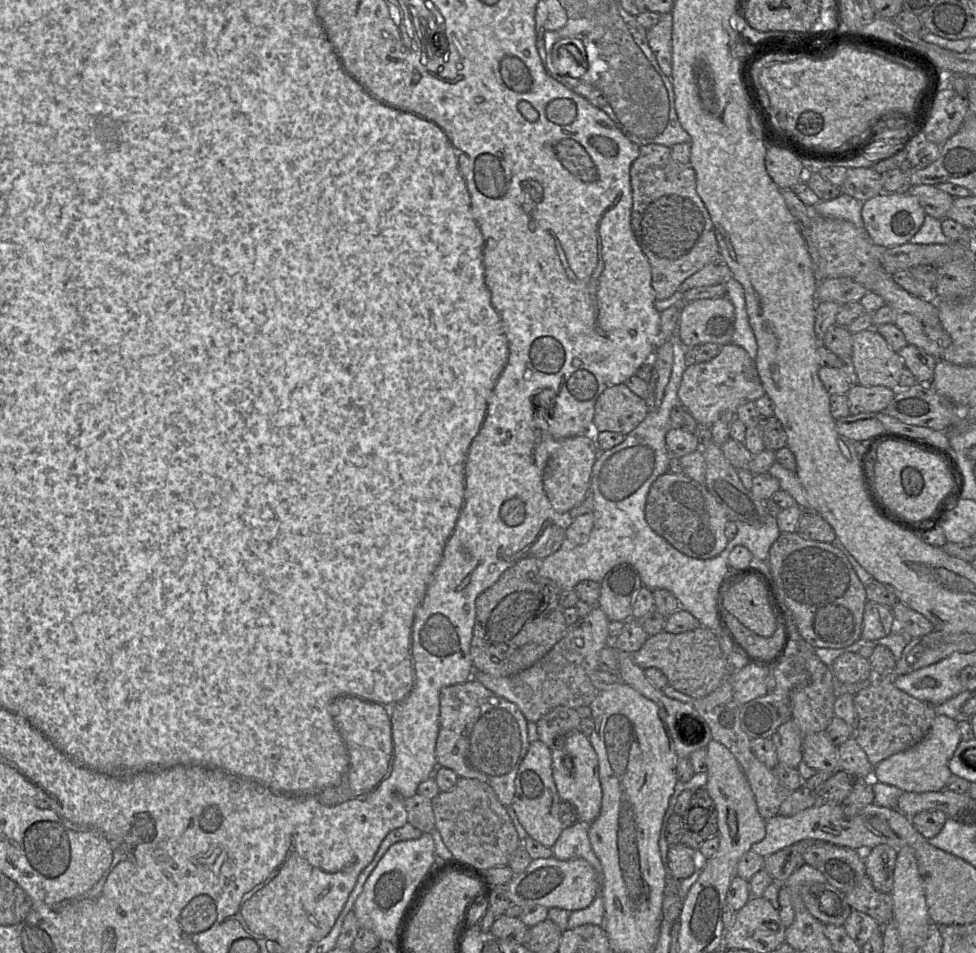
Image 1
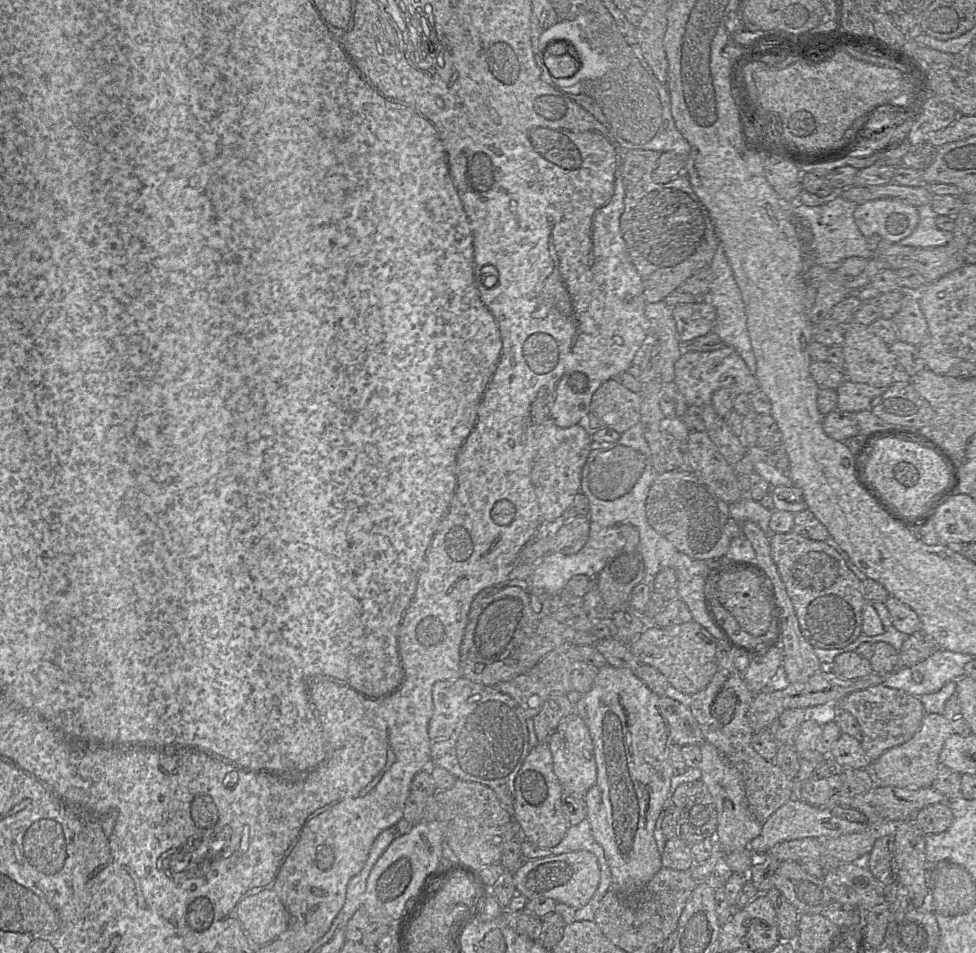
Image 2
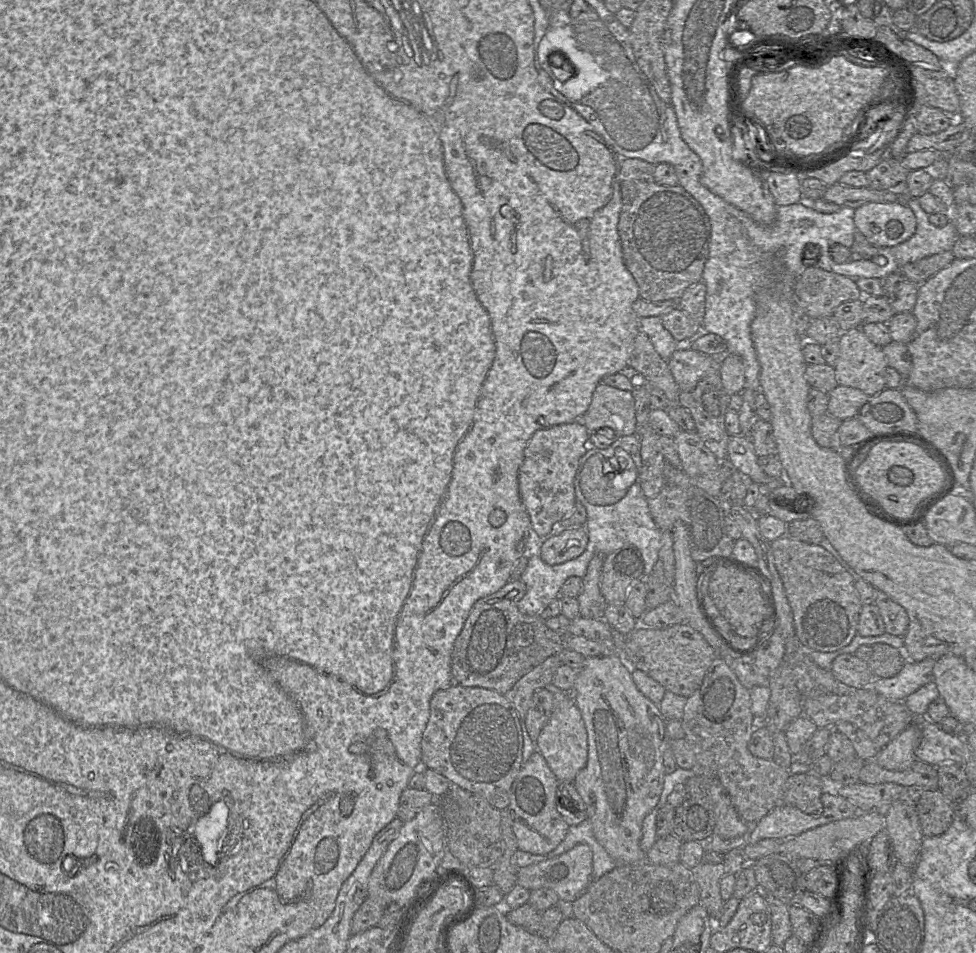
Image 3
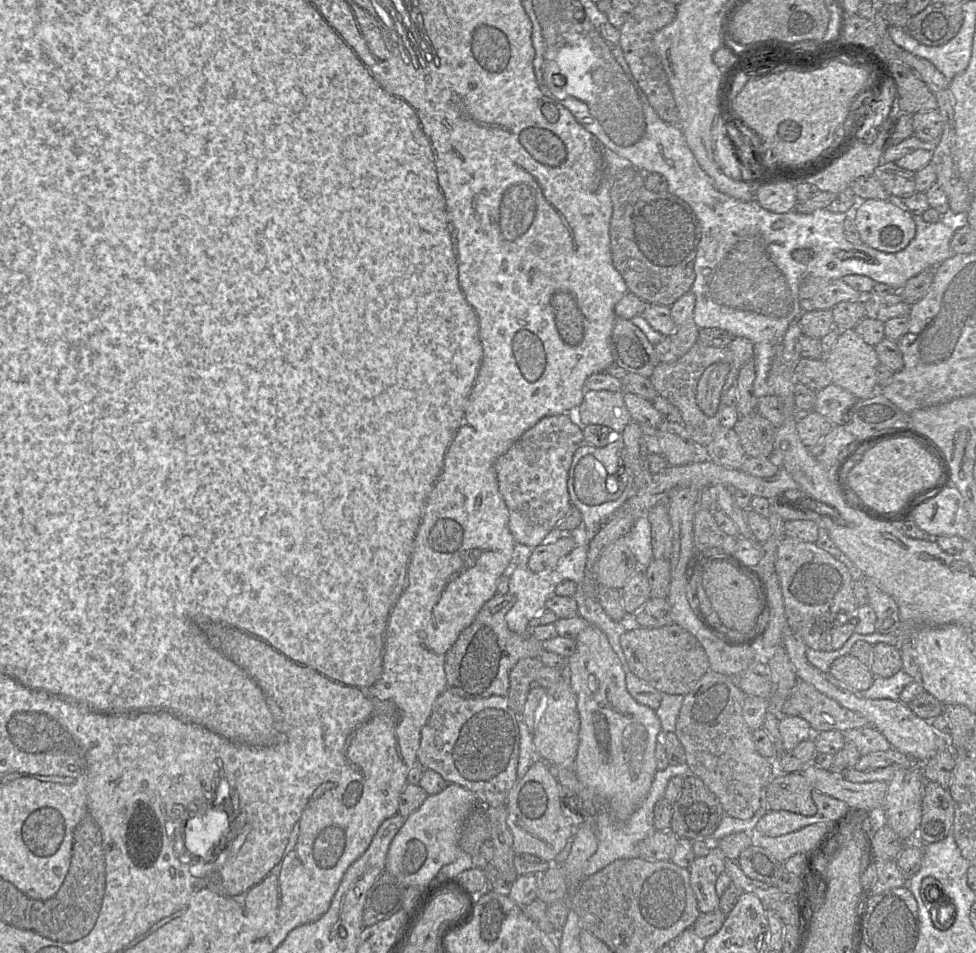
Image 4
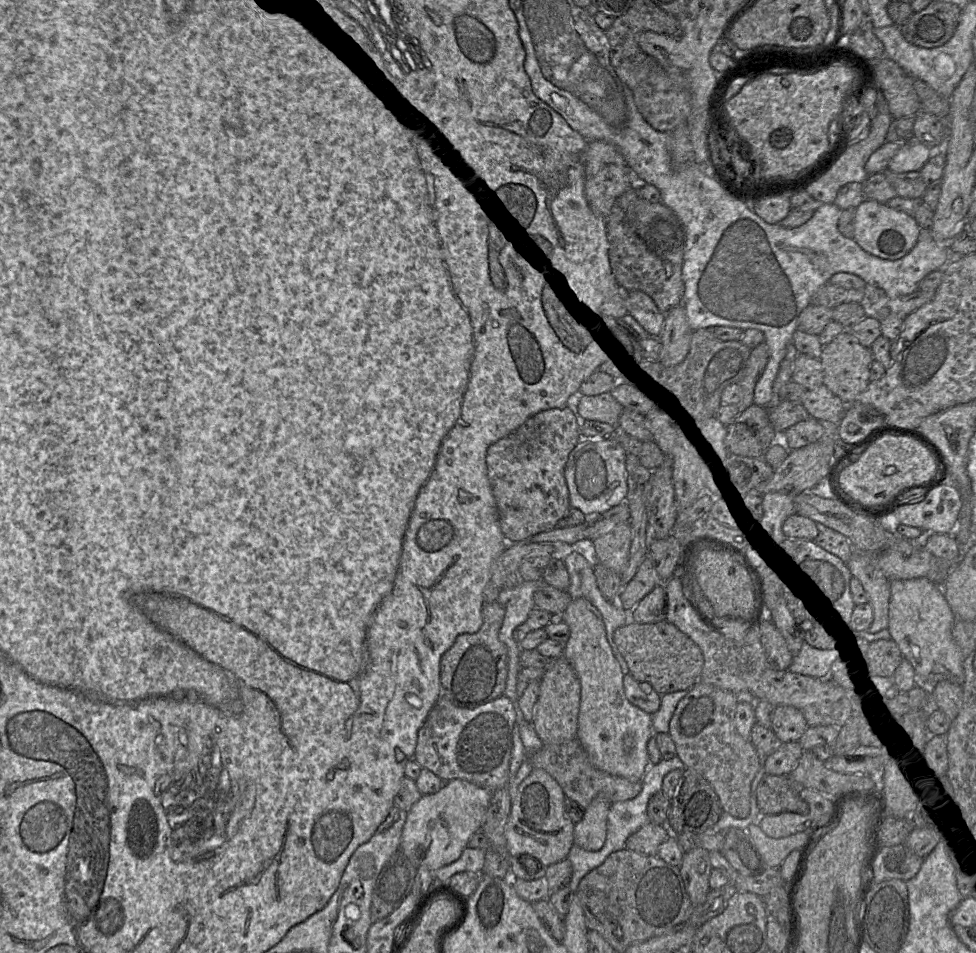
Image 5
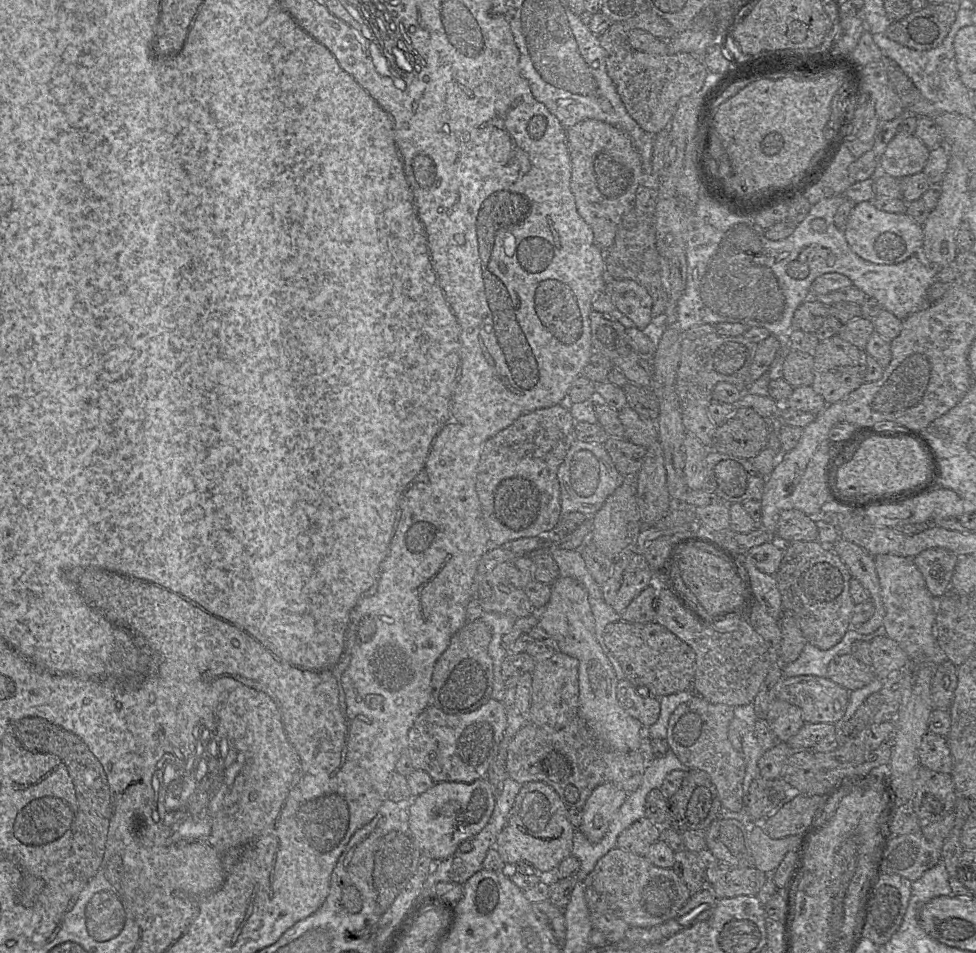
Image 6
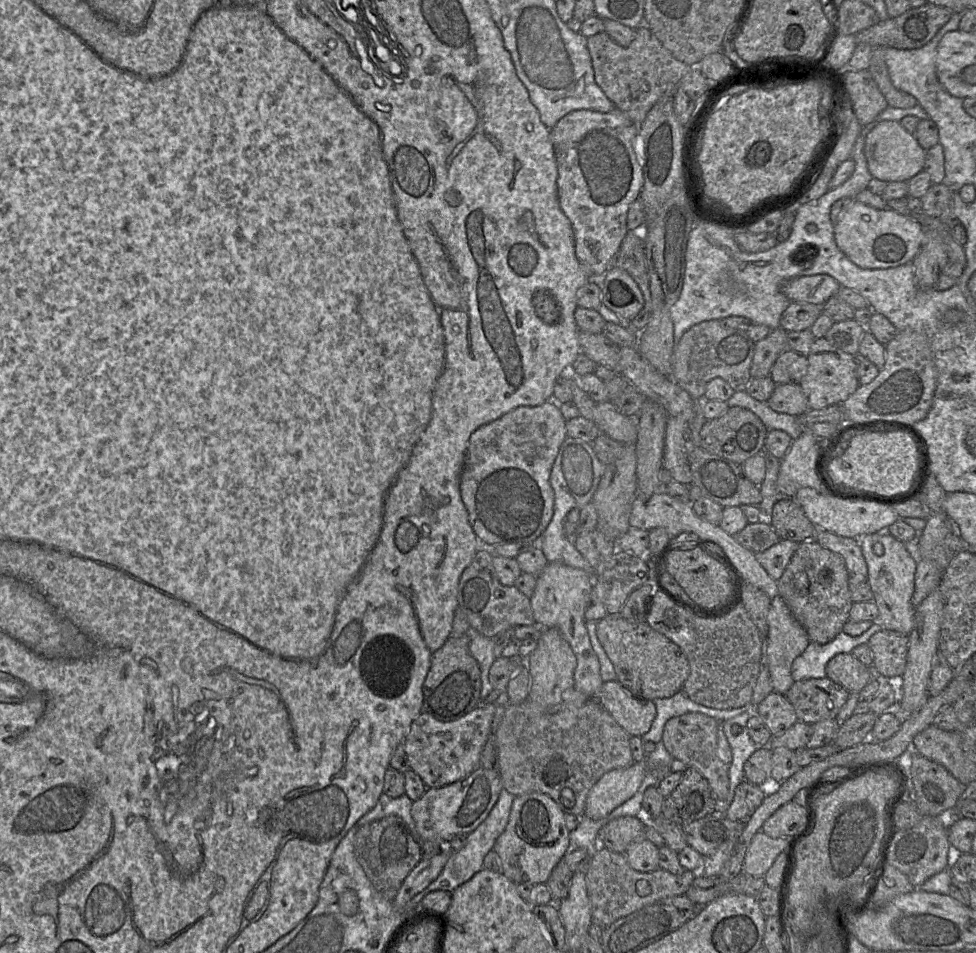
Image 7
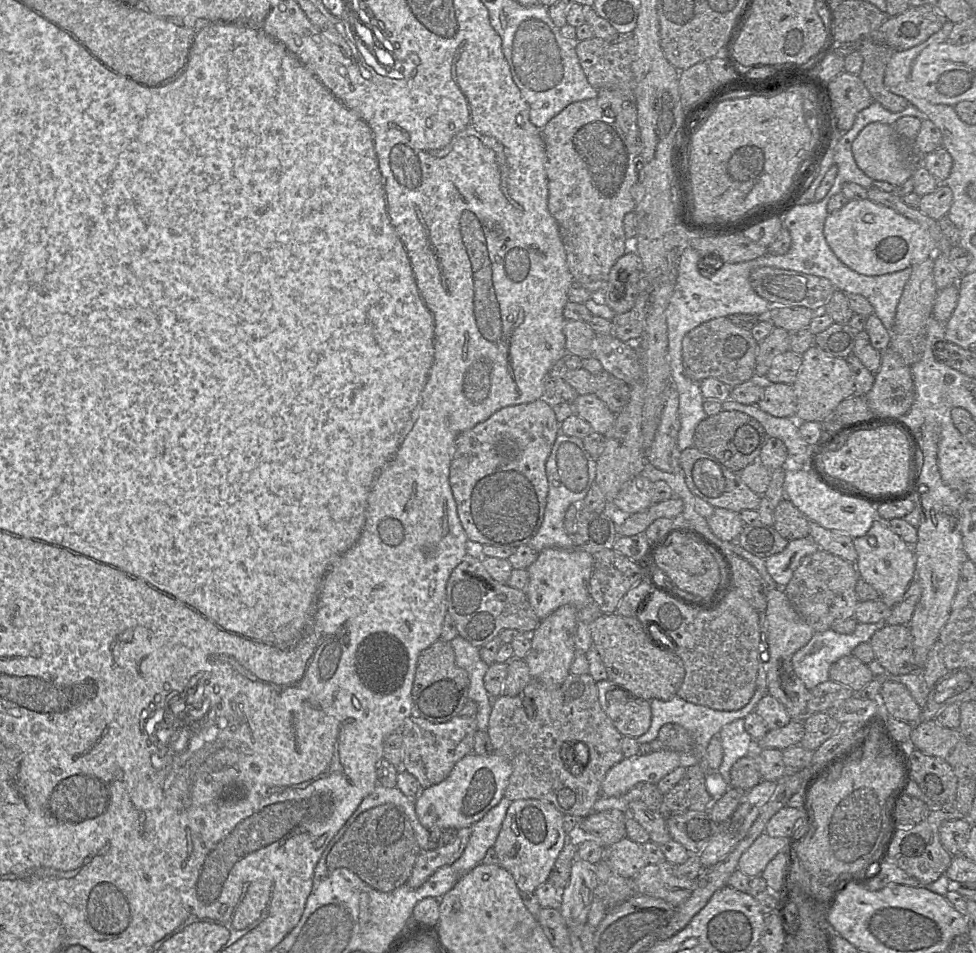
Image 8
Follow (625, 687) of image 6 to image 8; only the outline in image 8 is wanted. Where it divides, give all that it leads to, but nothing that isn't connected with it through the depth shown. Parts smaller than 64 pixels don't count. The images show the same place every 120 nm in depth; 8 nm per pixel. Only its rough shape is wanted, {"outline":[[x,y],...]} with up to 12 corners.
{"outline":[[609,680],[597,683],[599,703],[622,736],[651,725],[649,701]]}

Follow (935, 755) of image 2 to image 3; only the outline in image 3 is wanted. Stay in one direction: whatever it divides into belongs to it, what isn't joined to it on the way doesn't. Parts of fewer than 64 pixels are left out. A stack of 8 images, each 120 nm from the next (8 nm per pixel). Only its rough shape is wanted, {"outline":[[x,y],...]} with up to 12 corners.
{"outline":[[912,724],[874,760],[887,770],[907,770],[917,760],[920,728]]}

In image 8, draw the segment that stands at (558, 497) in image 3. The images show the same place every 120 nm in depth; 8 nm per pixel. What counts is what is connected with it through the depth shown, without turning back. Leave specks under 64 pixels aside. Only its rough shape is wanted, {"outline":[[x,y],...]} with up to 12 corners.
{"outline":[[543,399],[456,439],[449,482],[469,540],[528,545],[560,433]]}

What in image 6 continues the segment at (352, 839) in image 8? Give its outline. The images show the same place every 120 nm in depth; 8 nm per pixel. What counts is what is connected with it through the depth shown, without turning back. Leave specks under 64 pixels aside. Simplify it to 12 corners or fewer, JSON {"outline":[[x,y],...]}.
{"outline":[[407,832],[377,842],[373,882],[381,914],[415,875]]}

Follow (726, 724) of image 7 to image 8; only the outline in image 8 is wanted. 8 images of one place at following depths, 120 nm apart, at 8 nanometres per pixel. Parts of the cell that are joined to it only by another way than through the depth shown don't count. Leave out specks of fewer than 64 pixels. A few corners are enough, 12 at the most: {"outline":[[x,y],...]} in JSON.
{"outline":[[744,719],[722,727],[718,772],[730,783],[734,763],[755,751]]}

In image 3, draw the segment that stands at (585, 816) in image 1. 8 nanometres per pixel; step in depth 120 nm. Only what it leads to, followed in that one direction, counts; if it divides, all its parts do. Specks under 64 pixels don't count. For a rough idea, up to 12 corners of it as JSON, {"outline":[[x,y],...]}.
{"outline":[[571,694],[556,695],[535,748],[559,782],[574,783],[588,738]]}

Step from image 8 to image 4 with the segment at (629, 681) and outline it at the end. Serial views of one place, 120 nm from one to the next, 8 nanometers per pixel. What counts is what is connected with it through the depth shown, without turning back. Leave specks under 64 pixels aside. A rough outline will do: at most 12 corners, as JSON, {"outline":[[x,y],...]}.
{"outline":[[677,624],[626,630],[629,670],[662,694],[686,695],[709,669]]}

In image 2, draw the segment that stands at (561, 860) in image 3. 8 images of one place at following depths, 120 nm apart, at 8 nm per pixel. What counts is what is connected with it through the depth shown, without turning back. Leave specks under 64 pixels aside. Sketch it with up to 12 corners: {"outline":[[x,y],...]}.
{"outline":[[585,850],[525,860],[513,873],[528,900],[576,910],[600,882]]}

